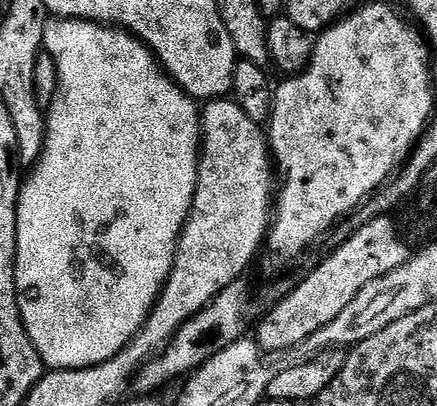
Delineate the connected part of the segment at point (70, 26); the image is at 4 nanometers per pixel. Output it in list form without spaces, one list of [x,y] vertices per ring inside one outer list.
[[[94,20],[51,21],[44,35],[44,51],[52,53],[58,66],[58,86],[51,104],[47,105],[48,129],[44,131],[44,149],[38,162],[20,185],[16,207],[16,297],[26,334],[34,342],[49,369],[89,368],[114,358],[140,332],[152,307],[170,278],[176,247],[194,202],[200,169],[201,105],[187,96],[164,71],[156,55],[131,32],[115,26],[97,24]]]

